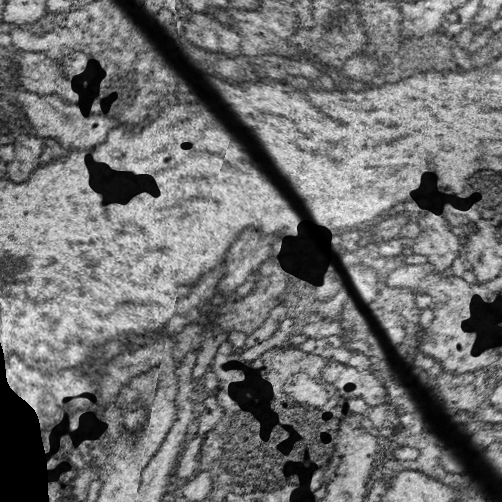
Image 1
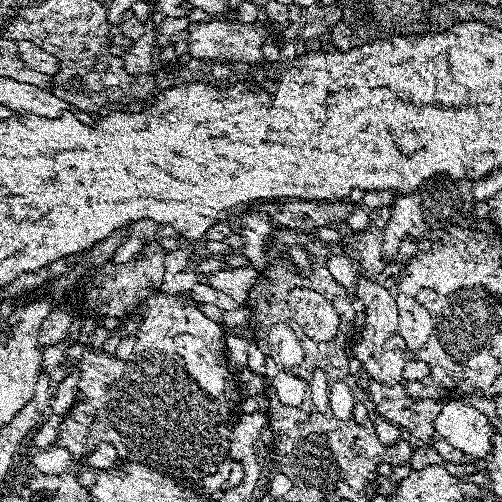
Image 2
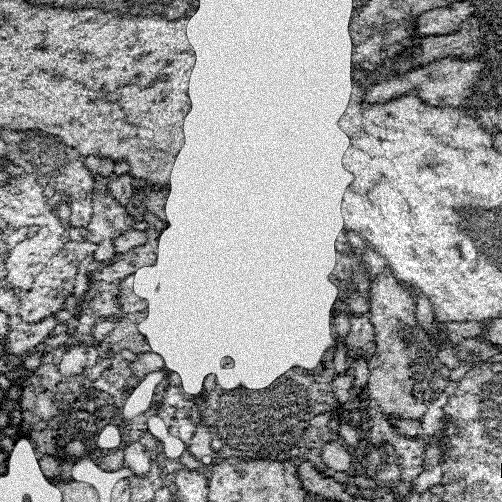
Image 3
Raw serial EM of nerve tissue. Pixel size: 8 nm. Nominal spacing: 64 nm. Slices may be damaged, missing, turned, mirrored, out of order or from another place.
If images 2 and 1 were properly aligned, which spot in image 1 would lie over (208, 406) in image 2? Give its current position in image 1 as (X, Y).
(310, 415)

